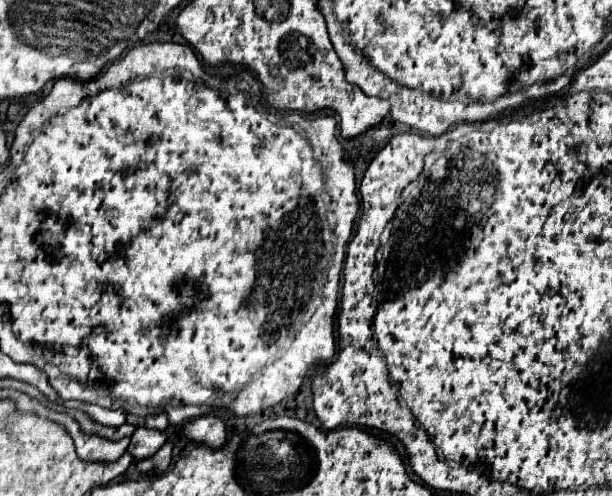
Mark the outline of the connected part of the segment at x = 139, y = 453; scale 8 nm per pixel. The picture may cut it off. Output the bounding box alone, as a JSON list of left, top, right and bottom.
[128,427,166,461]

